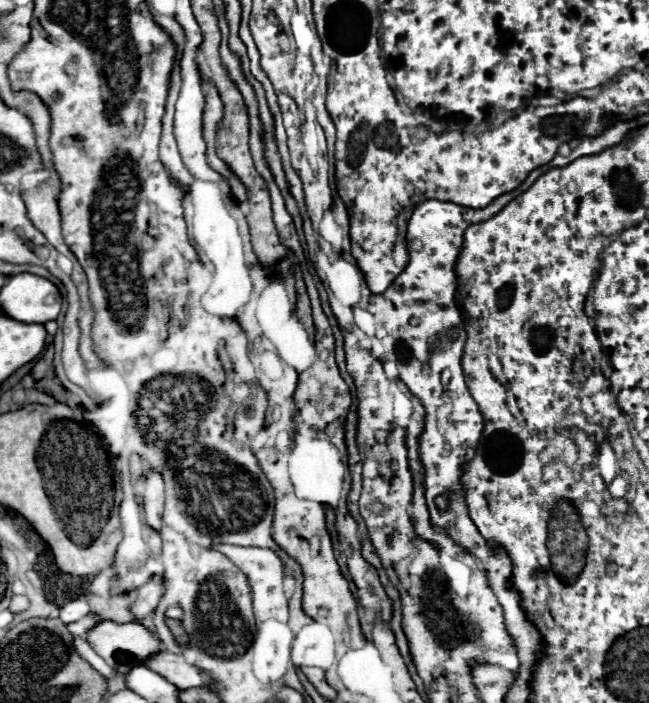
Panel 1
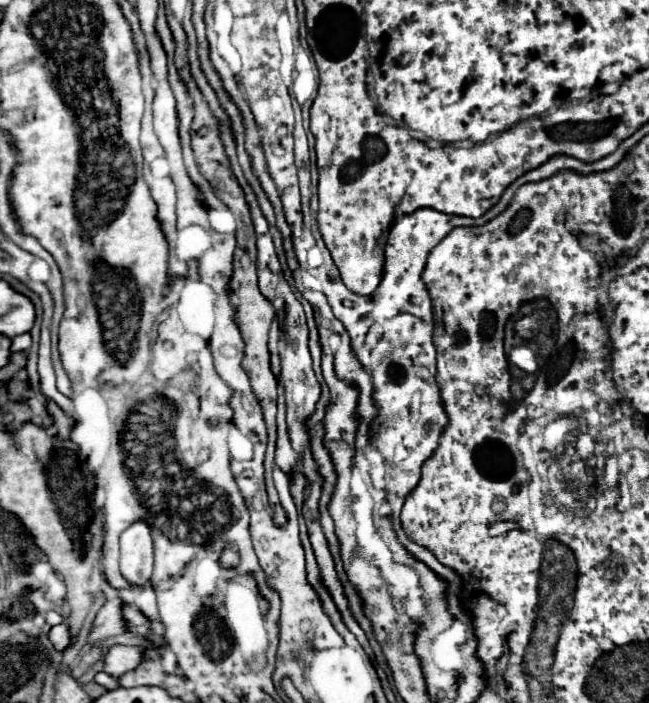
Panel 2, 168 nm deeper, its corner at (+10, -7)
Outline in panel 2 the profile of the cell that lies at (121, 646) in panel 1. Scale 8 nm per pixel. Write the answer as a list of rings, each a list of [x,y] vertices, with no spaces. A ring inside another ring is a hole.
[[[60,623],[60,625],[50,627],[48,639],[50,639],[50,643],[54,645],[56,651],[64,651],[64,647],[68,647],[68,643],[70,643],[72,637],[70,637],[70,631],[68,631],[66,623]]]

